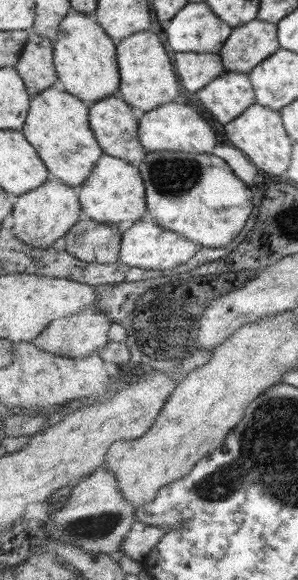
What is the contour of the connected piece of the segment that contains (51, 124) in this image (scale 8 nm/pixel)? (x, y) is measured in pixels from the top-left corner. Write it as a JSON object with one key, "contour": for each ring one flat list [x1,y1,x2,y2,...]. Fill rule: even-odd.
{"contour":[[61,85,52,86,33,97,31,114,23,132,36,146,52,176,70,186,82,187,82,184,88,182,96,164,105,154,91,125,91,104,68,92]]}

